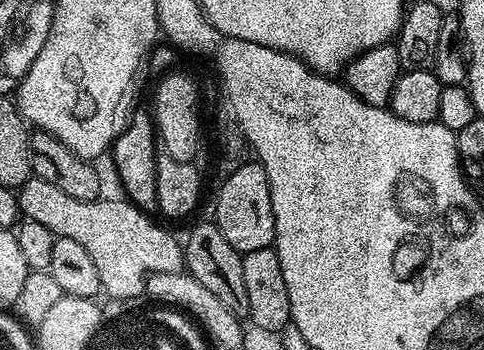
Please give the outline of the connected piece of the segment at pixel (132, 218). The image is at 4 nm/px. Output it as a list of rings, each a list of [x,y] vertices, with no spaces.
[[[31,177],[27,183],[20,188],[20,211],[26,219],[40,221],[44,229],[48,229],[55,237],[72,237],[87,253],[92,256],[92,262],[96,265],[96,273],[100,273],[100,281],[110,279],[132,279],[132,285],[136,285],[136,269],[172,269],[183,270],[184,247],[178,243],[158,223],[153,223],[151,216],[142,211],[125,198],[106,199],[99,197],[94,201],[76,201],[76,197],[68,197],[56,185],[48,185],[48,181]]]

